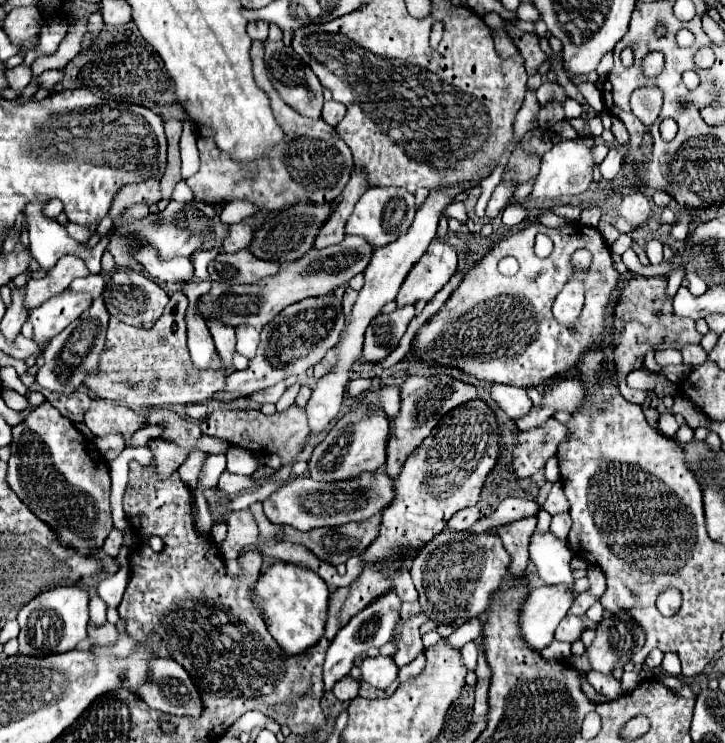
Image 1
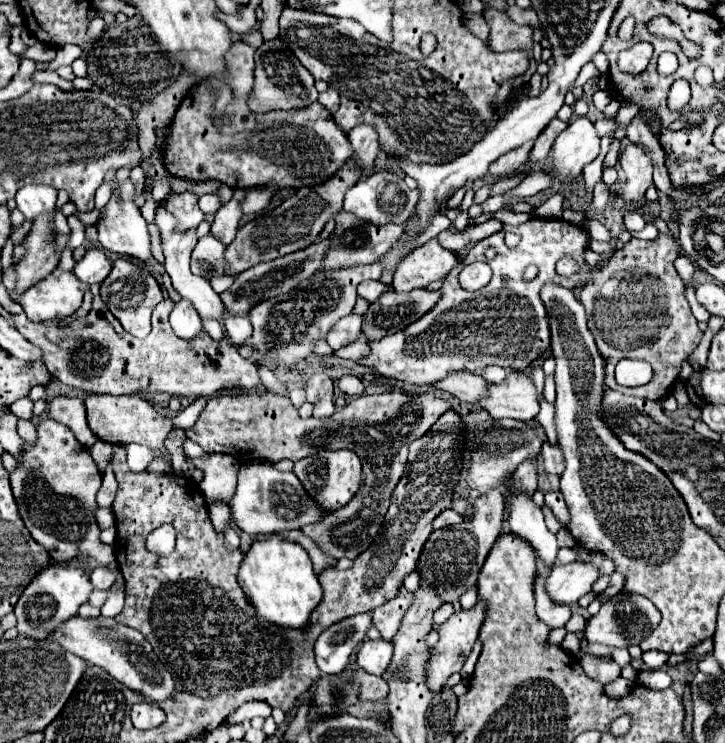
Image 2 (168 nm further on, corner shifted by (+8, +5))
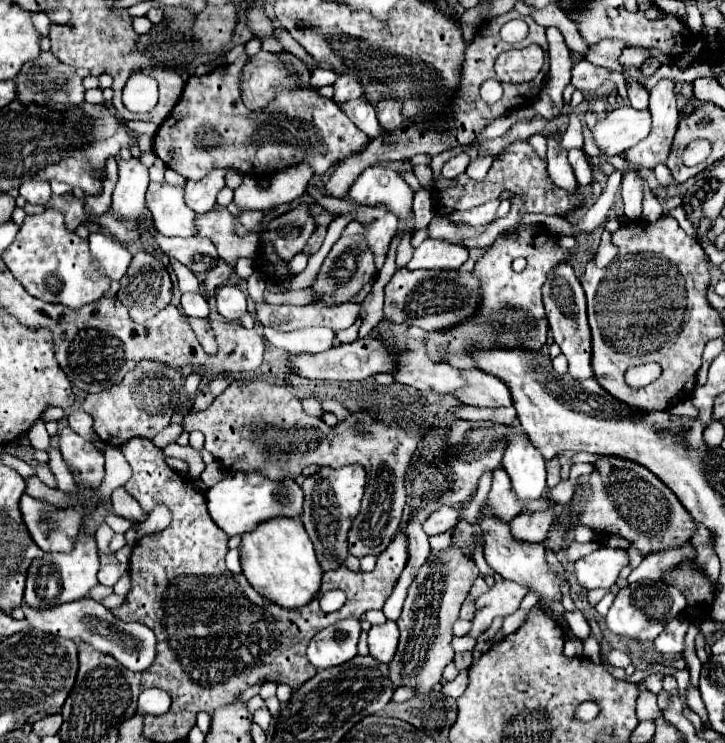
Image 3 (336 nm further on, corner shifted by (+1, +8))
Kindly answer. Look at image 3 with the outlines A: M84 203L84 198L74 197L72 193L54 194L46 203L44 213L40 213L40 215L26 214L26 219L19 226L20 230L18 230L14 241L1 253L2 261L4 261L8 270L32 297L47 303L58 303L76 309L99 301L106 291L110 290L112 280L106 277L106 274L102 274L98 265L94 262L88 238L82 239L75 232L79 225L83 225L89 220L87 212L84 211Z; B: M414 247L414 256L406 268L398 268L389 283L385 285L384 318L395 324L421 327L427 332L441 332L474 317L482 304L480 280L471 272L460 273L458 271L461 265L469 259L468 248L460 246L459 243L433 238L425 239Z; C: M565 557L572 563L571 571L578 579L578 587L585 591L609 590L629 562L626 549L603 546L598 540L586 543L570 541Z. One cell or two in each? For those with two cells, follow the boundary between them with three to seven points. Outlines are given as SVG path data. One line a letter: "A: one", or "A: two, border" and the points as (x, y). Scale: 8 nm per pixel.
A: two, border (46, 208), (58, 208), (64, 215), (65, 225), (74, 231)
B: two, border (406, 268), (412, 270), (418, 268), (454, 268), (457, 270)
C: two, border (601, 544), (598, 548), (572, 563)

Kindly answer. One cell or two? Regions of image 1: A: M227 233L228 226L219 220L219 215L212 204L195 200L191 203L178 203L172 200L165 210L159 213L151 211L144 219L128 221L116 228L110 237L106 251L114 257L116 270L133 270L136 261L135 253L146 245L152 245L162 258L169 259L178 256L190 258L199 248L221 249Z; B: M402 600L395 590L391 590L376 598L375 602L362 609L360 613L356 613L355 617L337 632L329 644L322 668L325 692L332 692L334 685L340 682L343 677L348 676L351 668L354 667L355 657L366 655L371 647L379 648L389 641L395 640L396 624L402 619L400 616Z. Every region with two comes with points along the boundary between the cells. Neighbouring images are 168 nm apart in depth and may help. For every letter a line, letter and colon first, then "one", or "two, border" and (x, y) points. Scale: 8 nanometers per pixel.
A: one
B: one

